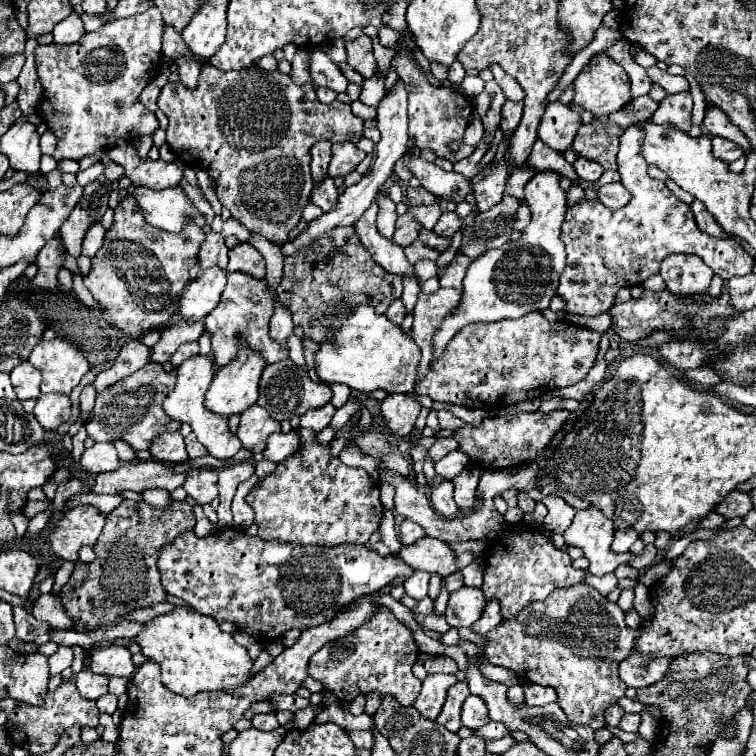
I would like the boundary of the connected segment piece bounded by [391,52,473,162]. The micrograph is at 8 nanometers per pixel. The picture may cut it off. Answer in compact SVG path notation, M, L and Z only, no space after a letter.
M397 52L391 58L391 66L395 68L399 80L403 80L405 90L407 90L407 116L409 116L409 134L415 138L417 148L429 148L433 150L439 158L447 158L451 162L459 162L463 158L467 158L473 148L467 144L461 144L461 148L457 152L449 150L449 142L451 140L461 140L465 134L465 128L471 120L473 114L473 104L471 100L467 100L459 90L447 88L447 86L433 86L427 76L421 72L419 64L415 60L411 60L409 54L405 52Z

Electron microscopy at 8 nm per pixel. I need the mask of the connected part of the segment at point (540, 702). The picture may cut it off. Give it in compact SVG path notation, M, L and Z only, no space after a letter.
M525 684L525 702L529 706L547 706L551 702L557 702L557 694L549 686L537 686L537 684Z

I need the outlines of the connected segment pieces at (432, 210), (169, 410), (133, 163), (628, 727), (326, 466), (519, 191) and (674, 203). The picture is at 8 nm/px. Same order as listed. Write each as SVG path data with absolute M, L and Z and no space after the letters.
M437 198L431 206L423 206L423 208L411 208L411 214L423 224L425 230L431 230L433 224L439 220L441 216L441 208L439 208L439 202L441 198Z
M193 356L191 360L185 360L177 368L177 384L167 394L167 400L163 402L163 410L169 418L173 418L181 424L189 424L193 428L195 436L207 448L209 456L213 456L217 460L227 460L227 458L233 458L241 450L241 444L239 444L239 438L229 432L227 420L223 420L223 416L215 416L213 412L207 412L207 408L203 404L205 392L207 392L211 380L213 380L213 374L215 374L215 364L213 364L211 358Z
M117 144L115 148L107 150L107 156L111 160L117 160L125 168L125 176L131 180L133 186L159 190L177 186L183 178L183 162L139 158L133 144Z
M625 714L619 722L619 728L623 732L637 732L639 728L639 722L641 722L641 716L639 714Z
M297 428L297 434L299 434L299 440L301 440L301 446L299 450L289 458L285 460L283 464L277 464L275 472L265 476L263 480L257 480L255 488L245 496L245 502L253 508L255 512L255 524L259 526L259 536L263 540L277 540L277 542L291 542L291 544L315 544L315 546L339 546L339 544L345 544L345 542L353 542L353 544L367 544L369 542L369 536L379 528L379 522L383 518L383 506L379 502L379 484L373 482L369 478L369 474L363 470L363 468L351 468L351 466L345 466L337 456L331 454L331 446L329 444L319 444L317 442L317 434L311 430L311 428Z
M513 168L511 174L509 174L509 180L505 184L505 192L507 196L513 196L517 200L523 200L523 188L525 184L531 180L535 172L523 172L523 168Z
M629 126L621 136L617 154L621 182L633 194L627 208L615 212L607 210L601 202L587 202L587 198L583 198L567 210L563 222L567 268L557 288L557 294L567 304L563 308L567 314L597 316L607 312L615 304L615 294L621 288L643 284L649 276L659 272L661 260L675 252L699 256L723 280L745 276L753 270L755 260L739 240L733 236L713 238L701 232L691 216L691 208L679 202L665 182L649 178L647 162L639 158L639 144L643 144L643 132L639 132L637 126Z

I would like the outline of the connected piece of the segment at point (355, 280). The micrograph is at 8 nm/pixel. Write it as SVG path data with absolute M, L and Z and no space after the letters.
M335 226L325 232L323 238L313 240L309 250L301 250L283 260L283 280L279 284L279 298L299 324L305 336L317 344L327 336L331 324L339 324L339 316L345 316L355 304L371 304L379 314L385 314L391 300L397 300L403 292L399 276L383 272L371 254L361 246L353 226Z

